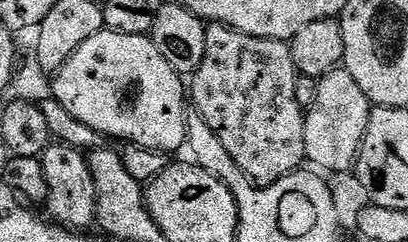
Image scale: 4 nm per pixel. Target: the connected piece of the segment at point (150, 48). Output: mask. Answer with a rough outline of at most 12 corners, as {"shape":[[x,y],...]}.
{"shape":[[103,31],[53,74],[84,127],[173,155],[188,89],[149,36]]}

